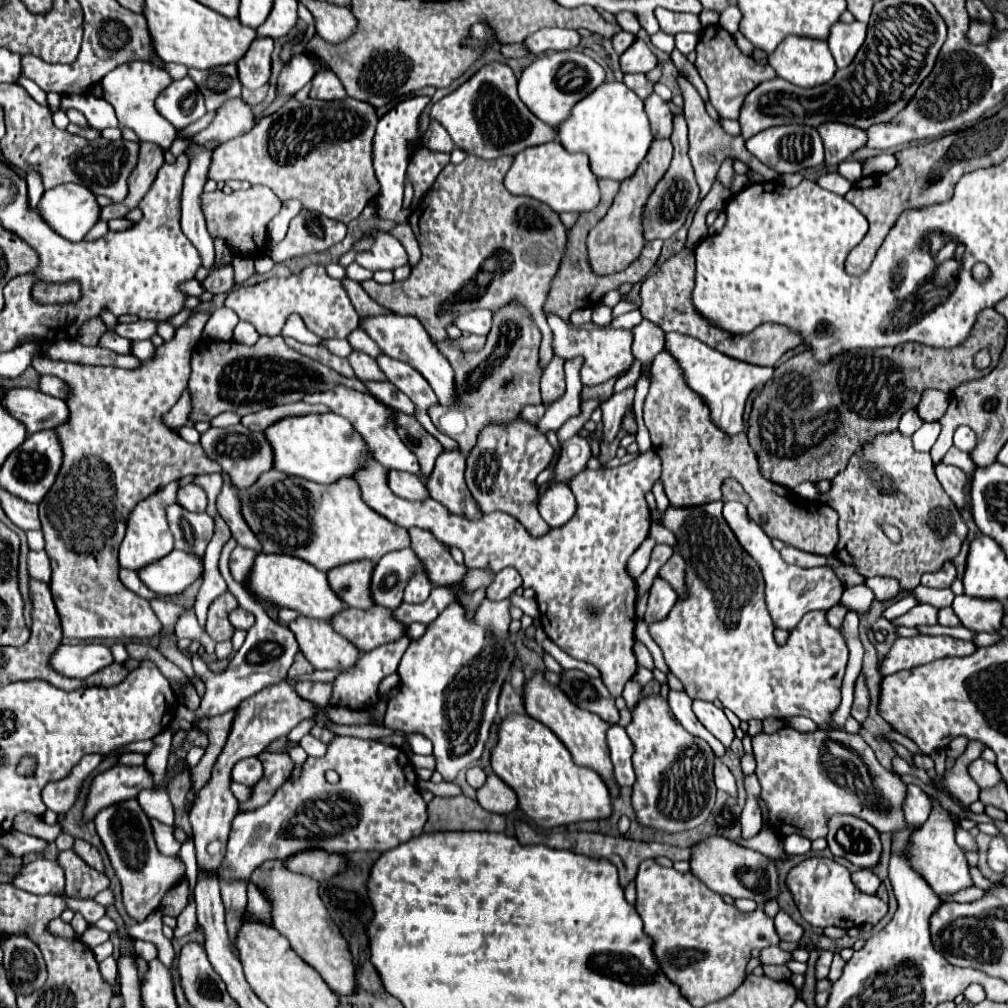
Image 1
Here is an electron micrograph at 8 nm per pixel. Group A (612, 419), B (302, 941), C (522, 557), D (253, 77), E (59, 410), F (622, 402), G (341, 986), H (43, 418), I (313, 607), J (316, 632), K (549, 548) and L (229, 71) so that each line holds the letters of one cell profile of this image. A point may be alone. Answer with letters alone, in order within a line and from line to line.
A F
B G
C K
D
E H
I
J
L

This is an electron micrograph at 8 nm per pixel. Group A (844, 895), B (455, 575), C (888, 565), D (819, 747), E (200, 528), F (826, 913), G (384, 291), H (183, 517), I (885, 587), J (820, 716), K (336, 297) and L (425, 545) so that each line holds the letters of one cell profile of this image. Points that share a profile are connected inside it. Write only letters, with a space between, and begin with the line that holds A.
A F
B L
C
D
E H
G
I
J
K

